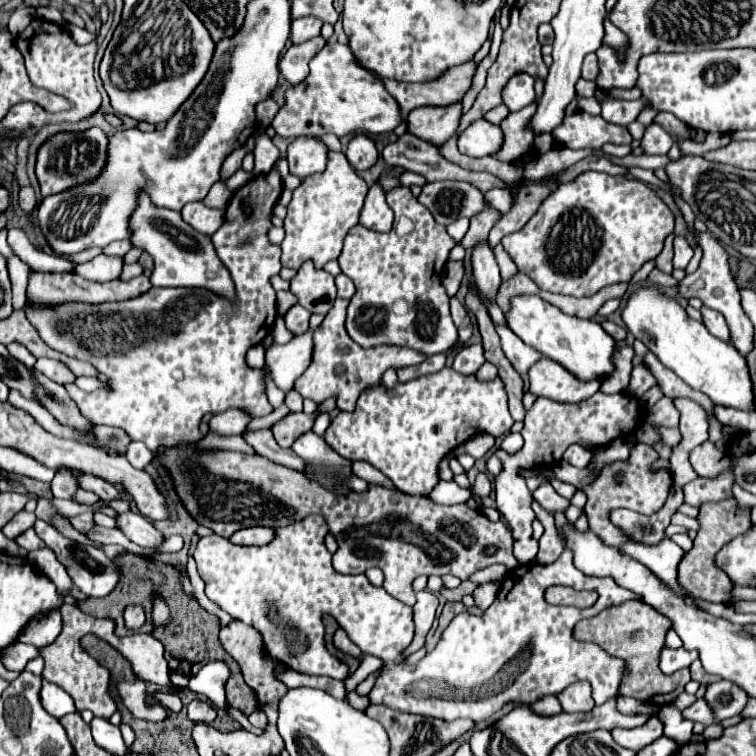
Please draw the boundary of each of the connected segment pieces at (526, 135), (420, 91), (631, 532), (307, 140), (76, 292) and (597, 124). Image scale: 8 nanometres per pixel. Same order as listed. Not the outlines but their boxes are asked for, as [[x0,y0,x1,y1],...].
[[494,103,536,161],[382,61,478,115],[610,489,684,545],[288,137,328,179],[28,271,152,305],[552,111,632,149]]

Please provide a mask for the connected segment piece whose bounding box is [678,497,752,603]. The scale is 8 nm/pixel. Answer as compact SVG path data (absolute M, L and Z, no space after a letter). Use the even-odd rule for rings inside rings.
M730 497L726 501L716 501L716 503L704 503L700 507L698 521L700 521L700 531L698 531L698 535L694 539L692 551L686 553L684 559L680 561L678 582L682 587L686 587L686 591L693 597L713 603L728 603L732 583L730 583L728 575L724 575L724 571L720 571L714 565L714 555L726 543L730 543L736 535L740 535L742 531L748 531L752 527L752 523L750 523L750 507L742 509L734 497Z

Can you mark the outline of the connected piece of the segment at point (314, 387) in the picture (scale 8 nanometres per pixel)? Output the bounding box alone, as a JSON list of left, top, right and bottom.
[296,299,424,411]

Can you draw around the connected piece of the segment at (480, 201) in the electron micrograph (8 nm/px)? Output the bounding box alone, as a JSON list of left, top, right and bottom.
[418,181,484,223]

